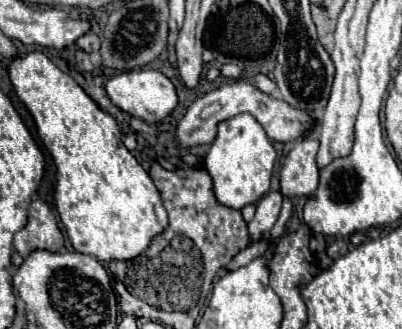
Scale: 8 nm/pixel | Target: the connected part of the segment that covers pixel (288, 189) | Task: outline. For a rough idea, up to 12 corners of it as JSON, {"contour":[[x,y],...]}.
{"contour":[[318,138],[294,142],[280,172],[286,198],[318,182]]}

